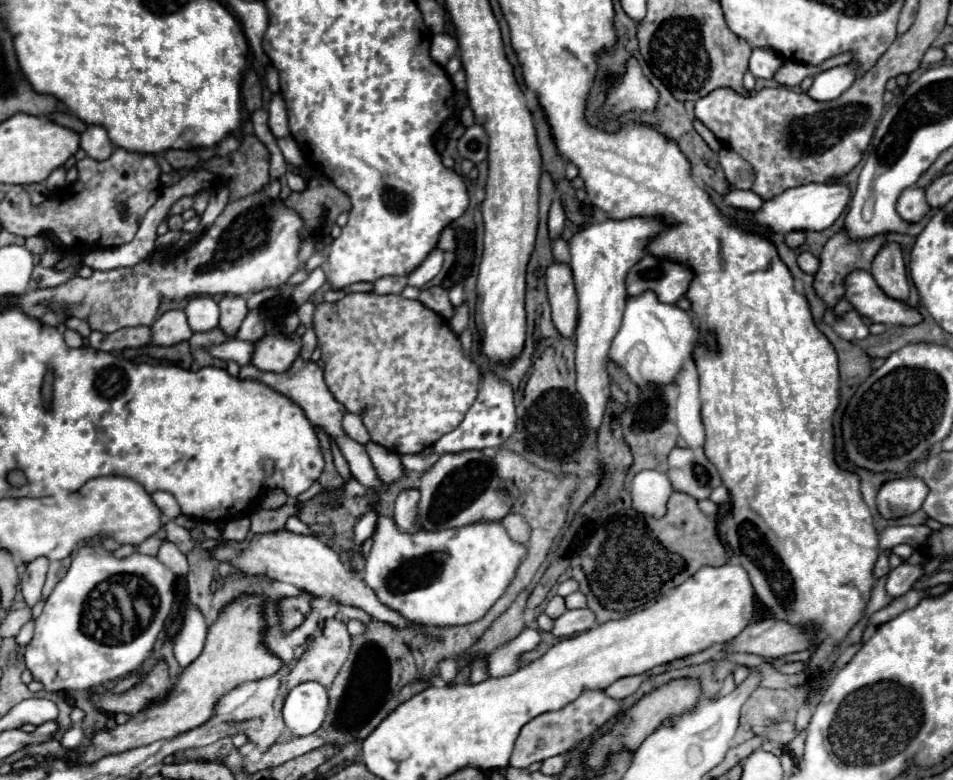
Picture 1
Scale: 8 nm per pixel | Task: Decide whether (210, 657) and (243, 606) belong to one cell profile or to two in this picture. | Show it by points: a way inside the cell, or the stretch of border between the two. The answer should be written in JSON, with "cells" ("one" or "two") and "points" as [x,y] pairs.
{"cells":"one","points":[[218,654]]}

